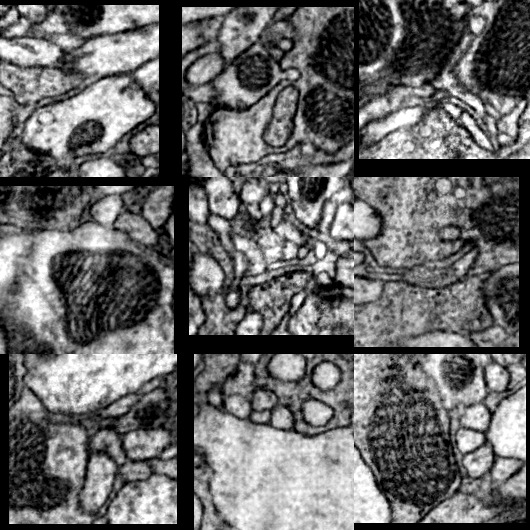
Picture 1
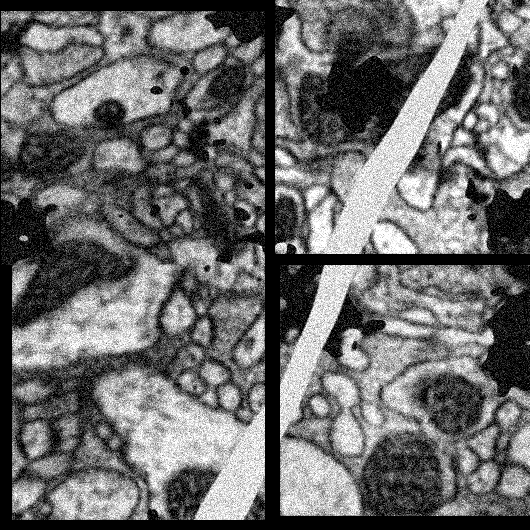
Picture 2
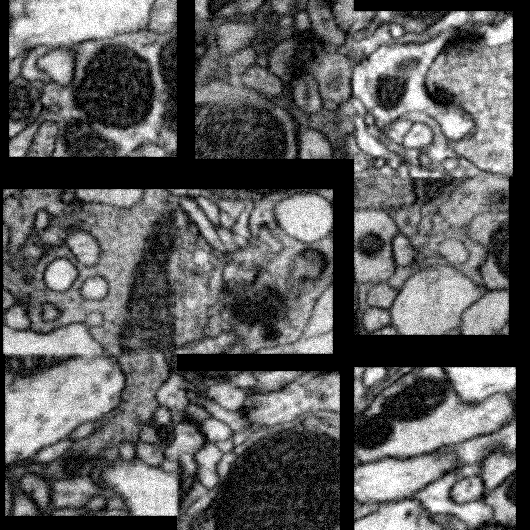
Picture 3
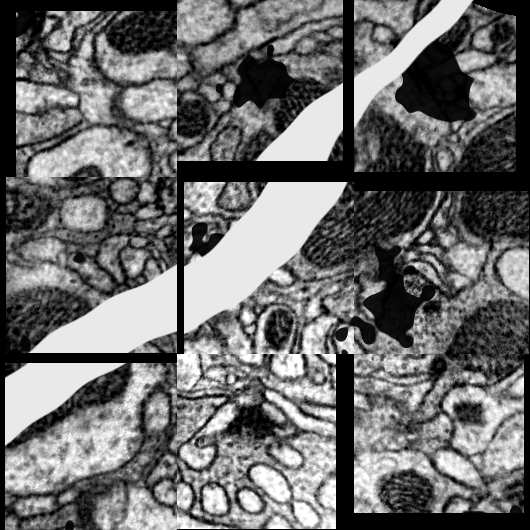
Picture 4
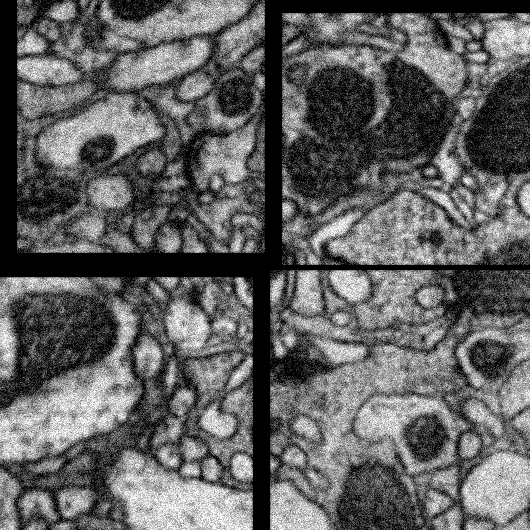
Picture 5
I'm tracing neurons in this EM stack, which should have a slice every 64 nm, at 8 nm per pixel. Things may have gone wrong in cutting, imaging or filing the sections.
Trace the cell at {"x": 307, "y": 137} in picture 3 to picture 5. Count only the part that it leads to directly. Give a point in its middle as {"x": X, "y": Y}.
{"x": 147, "y": 352}

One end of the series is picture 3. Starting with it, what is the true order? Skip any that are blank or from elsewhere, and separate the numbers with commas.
3, 1, 5, 4, 2

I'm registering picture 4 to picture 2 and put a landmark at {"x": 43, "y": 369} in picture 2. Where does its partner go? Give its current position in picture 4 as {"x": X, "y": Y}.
{"x": 34, "y": 487}

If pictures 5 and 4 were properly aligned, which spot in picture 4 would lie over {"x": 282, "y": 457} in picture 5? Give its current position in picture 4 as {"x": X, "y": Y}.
{"x": 239, "y": 501}

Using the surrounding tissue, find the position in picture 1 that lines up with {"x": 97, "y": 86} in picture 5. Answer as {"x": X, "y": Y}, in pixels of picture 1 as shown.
{"x": 90, "y": 65}

